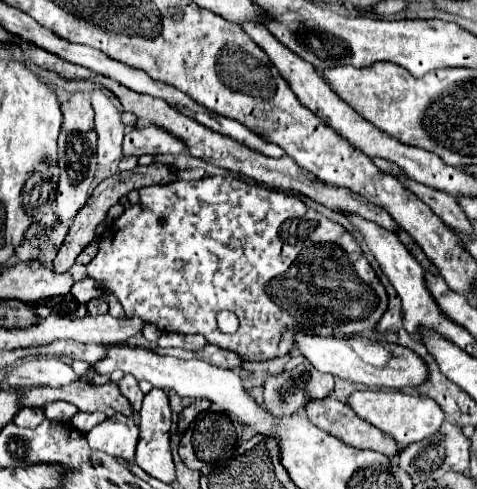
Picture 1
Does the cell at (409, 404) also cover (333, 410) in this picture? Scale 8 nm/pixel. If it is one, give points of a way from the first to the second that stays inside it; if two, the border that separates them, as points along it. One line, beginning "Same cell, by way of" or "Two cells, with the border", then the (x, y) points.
Two cells, with the border (348, 403), (362, 419), (365, 419), (365, 422), (370, 423), (370, 425), (377, 427), (377, 430), (392, 437), (401, 448)

